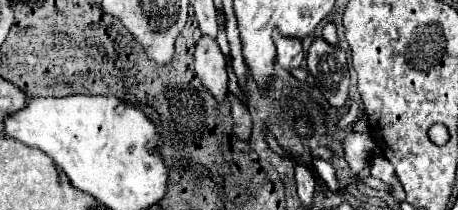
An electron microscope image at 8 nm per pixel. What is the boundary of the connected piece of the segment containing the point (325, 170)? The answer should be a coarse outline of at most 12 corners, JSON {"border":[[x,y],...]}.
{"border":[[313,158],[317,174],[327,182],[329,190],[337,192],[333,166],[323,158]]}

